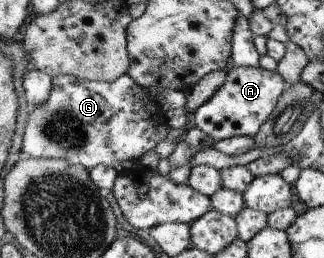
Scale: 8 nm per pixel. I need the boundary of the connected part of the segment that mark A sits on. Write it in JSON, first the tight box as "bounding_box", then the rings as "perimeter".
{"bounding_box":[192,65,286,141],"perimeter":[[[229,65],[223,83],[199,107],[192,111],[194,125],[211,140],[222,141],[238,136],[253,136],[282,95],[286,83],[275,71],[258,67]]]}

